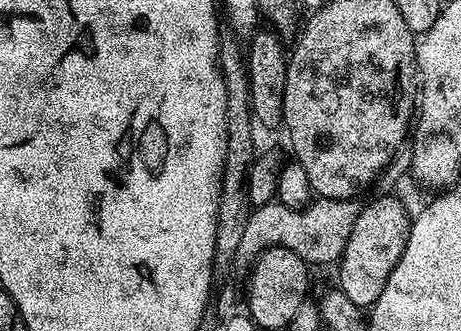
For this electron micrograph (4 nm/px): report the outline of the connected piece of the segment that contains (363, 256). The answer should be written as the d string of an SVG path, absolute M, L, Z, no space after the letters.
M390 193L382 194L386 195L363 206L356 225L352 225L352 237L348 237L348 245L344 245L344 253L336 264L337 286L352 305L363 309L373 307L380 293L384 293L384 285L388 285L388 277L392 277L392 269L396 269L410 236L411 212L406 212L405 205Z

